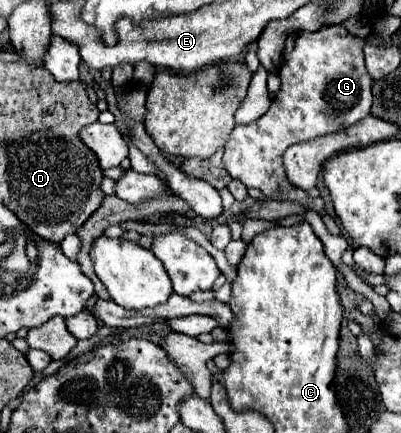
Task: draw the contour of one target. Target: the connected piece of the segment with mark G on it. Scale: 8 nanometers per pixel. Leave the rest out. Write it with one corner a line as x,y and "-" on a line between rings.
343,24
337,26
325,26
315,32
297,32
297,40
291,54
285,54
285,60
279,68
281,78
281,90
271,100
269,110
257,118
251,124
235,126
229,142
225,144
225,168
231,174
231,178
241,180
247,188
259,188
267,198
273,198
277,192
279,182
287,180
283,170
283,152
297,142
307,142
325,134
333,134
339,130
345,130
365,116
369,116
371,110
371,84
373,78
369,76
363,60
363,46
365,40
357,38
347,32

